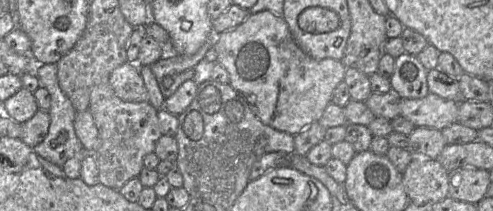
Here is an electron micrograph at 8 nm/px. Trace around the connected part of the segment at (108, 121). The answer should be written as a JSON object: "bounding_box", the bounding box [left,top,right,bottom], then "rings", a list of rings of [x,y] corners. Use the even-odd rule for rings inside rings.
{"bounding_box":[89,82,163,190],"rings":[[[106,82],[92,89],[89,111],[99,135],[99,148],[93,153],[99,171],[99,181],[107,187],[119,190],[130,179],[138,178],[144,168],[144,157],[154,153],[156,143],[163,135],[158,120],[158,110],[148,101],[121,100]]]}

